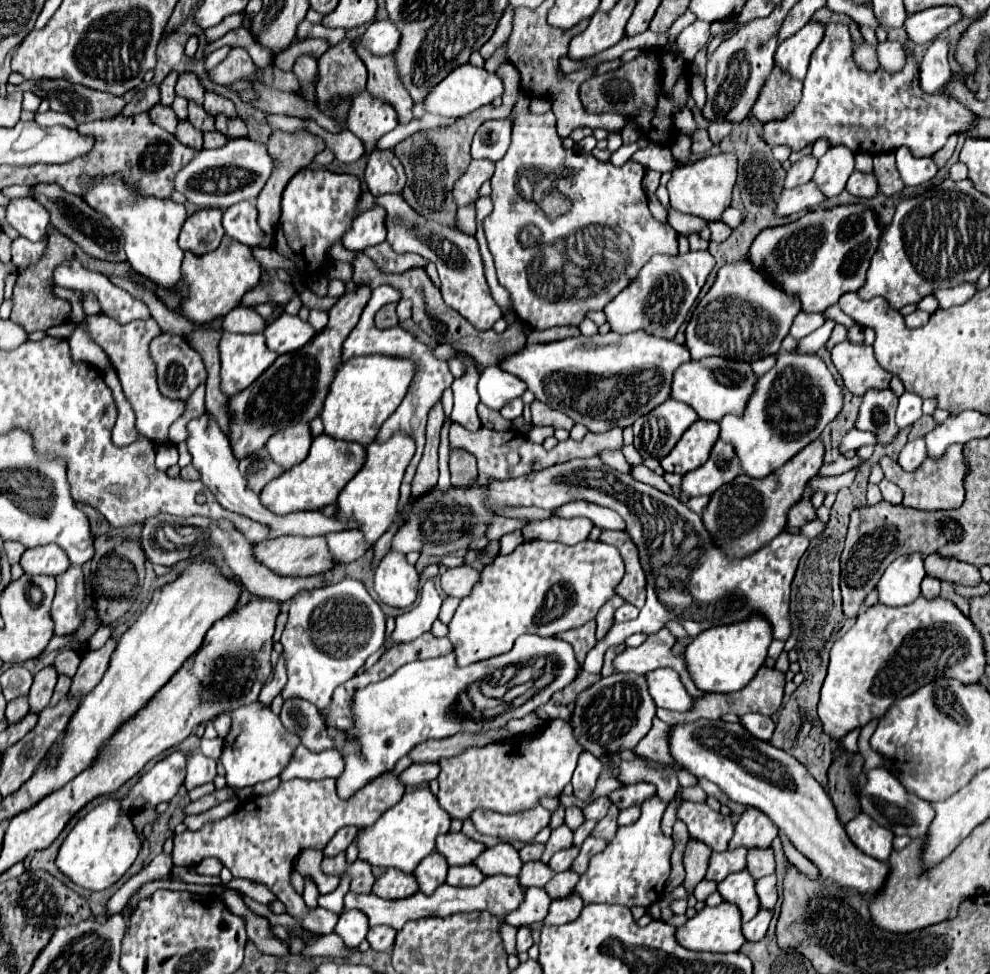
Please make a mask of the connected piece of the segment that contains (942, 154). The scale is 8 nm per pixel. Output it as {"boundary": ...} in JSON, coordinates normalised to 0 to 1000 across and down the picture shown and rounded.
{"boundary":[[[962,138],[962,140],[958,142],[956,150],[954,150],[952,154],[947,154],[947,156],[941,160],[947,172],[952,172],[952,170],[958,166],[958,162],[960,162],[960,160],[962,160],[962,156],[964,156],[964,152],[966,152],[966,138]]]}

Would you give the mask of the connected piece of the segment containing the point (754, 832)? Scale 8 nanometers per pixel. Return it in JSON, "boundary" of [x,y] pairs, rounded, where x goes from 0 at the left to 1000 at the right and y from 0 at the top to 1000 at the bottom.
{"boundary":[[[758,828],[758,830],[752,830],[735,871],[741,873],[745,869],[754,869],[754,871],[778,869],[778,864],[784,858],[786,858],[786,848],[776,838],[772,838],[768,832]]]}

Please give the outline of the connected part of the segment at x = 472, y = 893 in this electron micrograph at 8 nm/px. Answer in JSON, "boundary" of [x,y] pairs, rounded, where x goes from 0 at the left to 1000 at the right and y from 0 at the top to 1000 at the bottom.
{"boundary":[[[501,897],[501,899],[493,899],[487,908],[479,911],[458,911],[448,907],[438,914],[438,918],[430,920],[426,916],[420,916],[408,924],[388,924],[380,918],[358,918],[352,916],[347,930],[349,934],[362,932],[368,934],[374,943],[374,951],[380,949],[390,949],[396,951],[400,955],[404,955],[412,945],[420,945],[420,943],[428,943],[428,940],[451,941],[459,936],[479,936],[479,934],[493,934],[495,938],[503,940],[503,943],[511,943],[517,934],[521,934],[527,926],[529,926],[529,918],[531,912],[525,910],[523,901],[511,899],[511,897]]]}

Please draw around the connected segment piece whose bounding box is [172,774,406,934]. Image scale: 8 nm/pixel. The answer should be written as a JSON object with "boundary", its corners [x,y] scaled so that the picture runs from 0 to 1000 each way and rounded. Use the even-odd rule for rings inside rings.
{"boundary":[[[388,795],[376,805],[364,809],[352,821],[345,821],[339,815],[337,799],[297,799],[285,803],[273,817],[255,817],[246,821],[236,836],[220,844],[214,844],[198,854],[188,852],[184,856],[178,856],[174,883],[178,889],[198,889],[206,881],[216,879],[228,891],[232,891],[236,901],[253,901],[269,908],[287,926],[291,938],[297,940],[307,953],[321,959],[333,959],[341,949],[341,938],[309,930],[305,920],[293,908],[297,881],[307,871],[327,873],[335,856],[339,856],[339,852],[343,852],[345,848],[374,848],[384,840],[384,836],[388,836],[388,832],[396,830],[406,819],[408,811],[408,805],[404,805],[398,795]]]}

